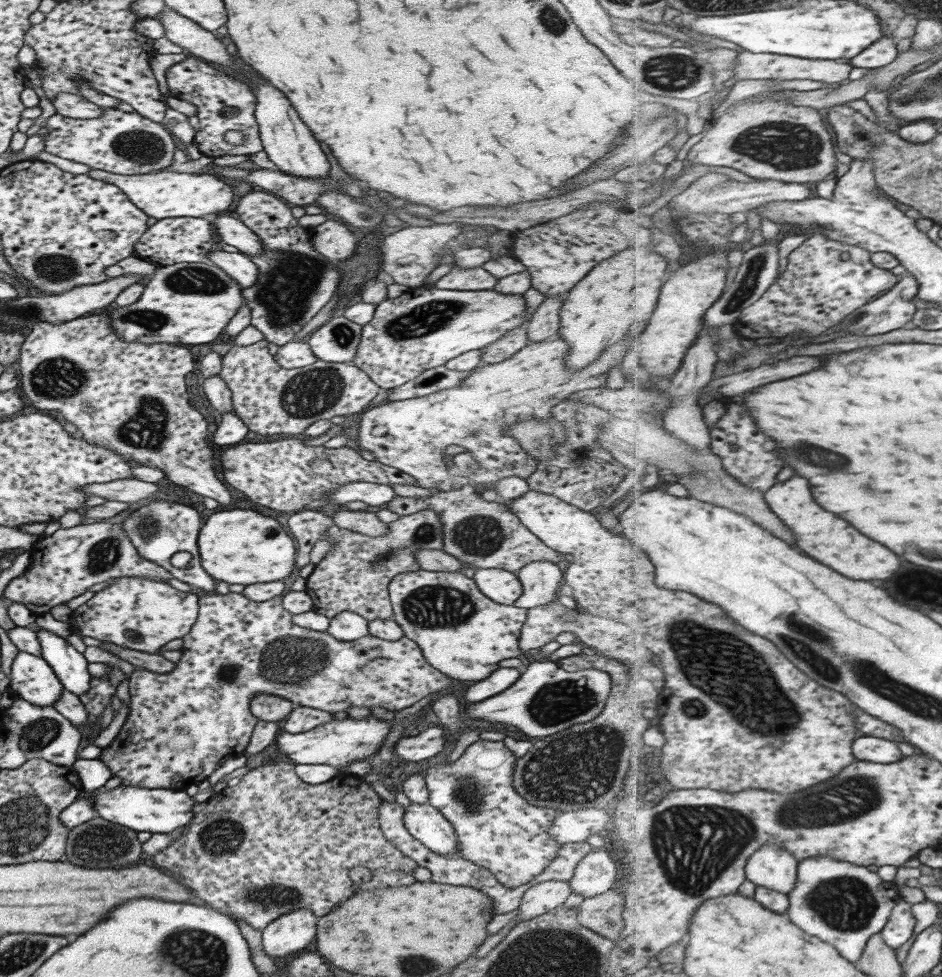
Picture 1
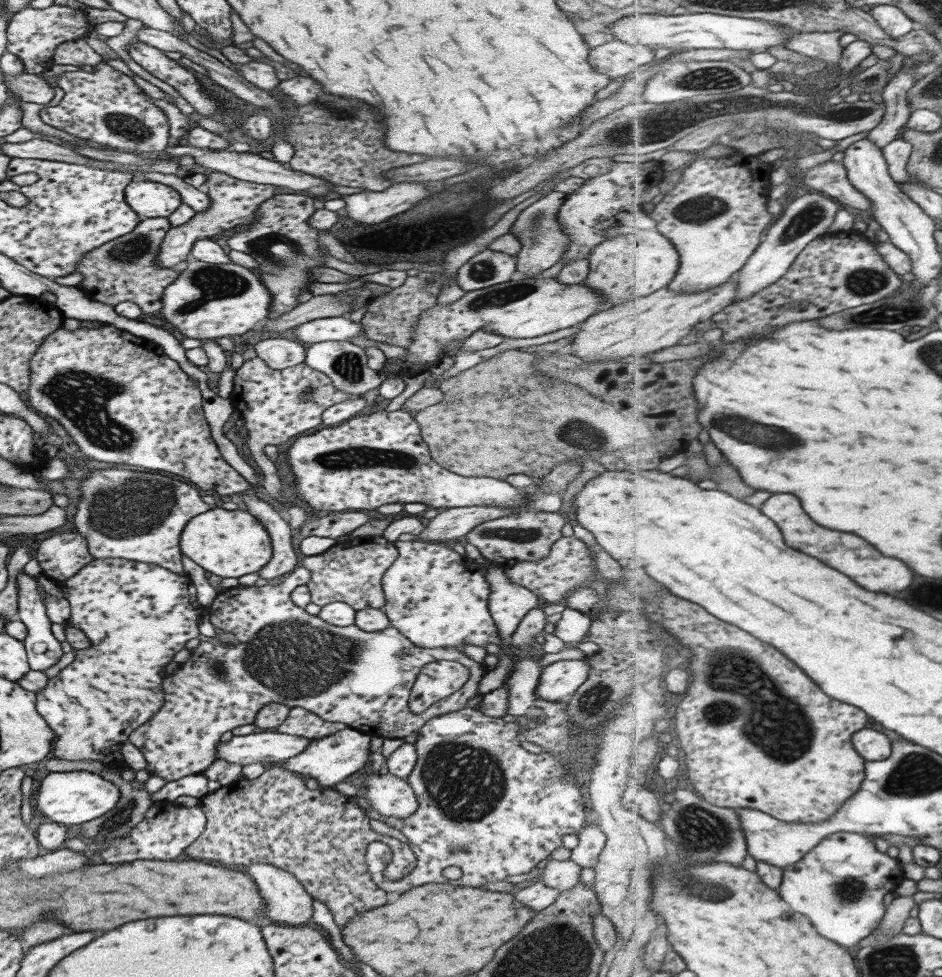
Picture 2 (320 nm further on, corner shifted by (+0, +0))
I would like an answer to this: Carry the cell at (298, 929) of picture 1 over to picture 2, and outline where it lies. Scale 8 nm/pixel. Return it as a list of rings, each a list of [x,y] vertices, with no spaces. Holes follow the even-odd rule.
[[[252,864],[247,866],[246,872],[257,885],[257,892],[265,904],[263,914],[269,917],[271,922],[289,926],[309,923],[312,917],[313,900],[305,893],[300,882],[291,873],[279,870],[271,864]]]

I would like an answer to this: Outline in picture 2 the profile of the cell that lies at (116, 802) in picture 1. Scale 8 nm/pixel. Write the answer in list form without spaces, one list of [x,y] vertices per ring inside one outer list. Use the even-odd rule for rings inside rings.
[[[87,771],[46,772],[32,797],[34,813],[42,815],[45,820],[65,825],[83,824],[117,806],[119,787]]]

